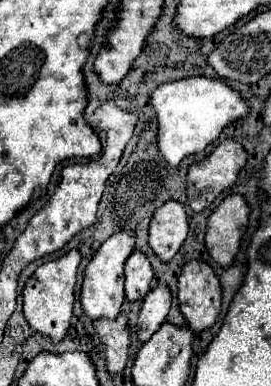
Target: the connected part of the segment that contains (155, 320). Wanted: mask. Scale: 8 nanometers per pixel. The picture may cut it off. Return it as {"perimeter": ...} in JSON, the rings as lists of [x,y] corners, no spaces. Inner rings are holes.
{"perimeter":[[[157,284],[143,302],[143,308],[139,312],[139,340],[145,342],[151,338],[151,334],[165,322],[169,308],[171,308],[171,290],[167,284]]]}

